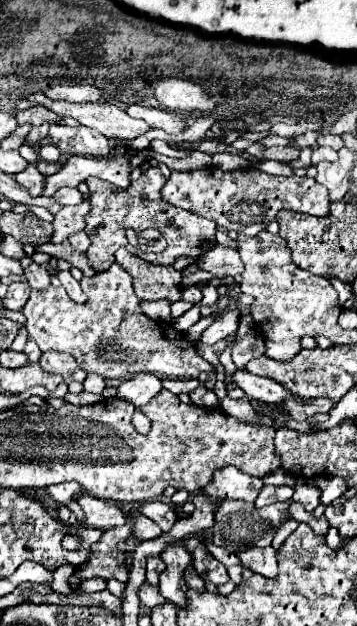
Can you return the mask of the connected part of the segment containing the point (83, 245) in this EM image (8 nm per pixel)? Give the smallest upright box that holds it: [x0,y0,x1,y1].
[68,231,90,251]

